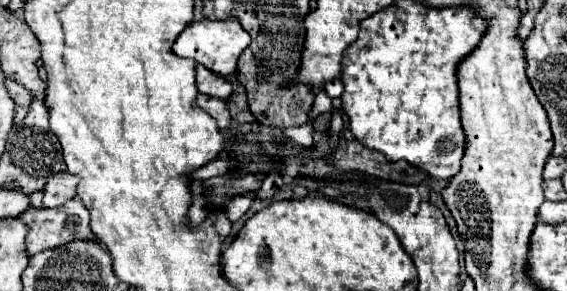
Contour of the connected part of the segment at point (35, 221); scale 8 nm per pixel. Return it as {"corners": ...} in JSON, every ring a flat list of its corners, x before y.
{"corners":[[70,200,64,206,58,208,34,208,30,206,26,212,18,214,16,220,20,220,22,224,28,226,28,234,26,234,26,254,38,254,44,250,52,250,52,248,60,248,64,244,76,242,76,240,88,240,88,242,96,242,96,236,90,232,90,216,86,206,82,206,80,200]]}

